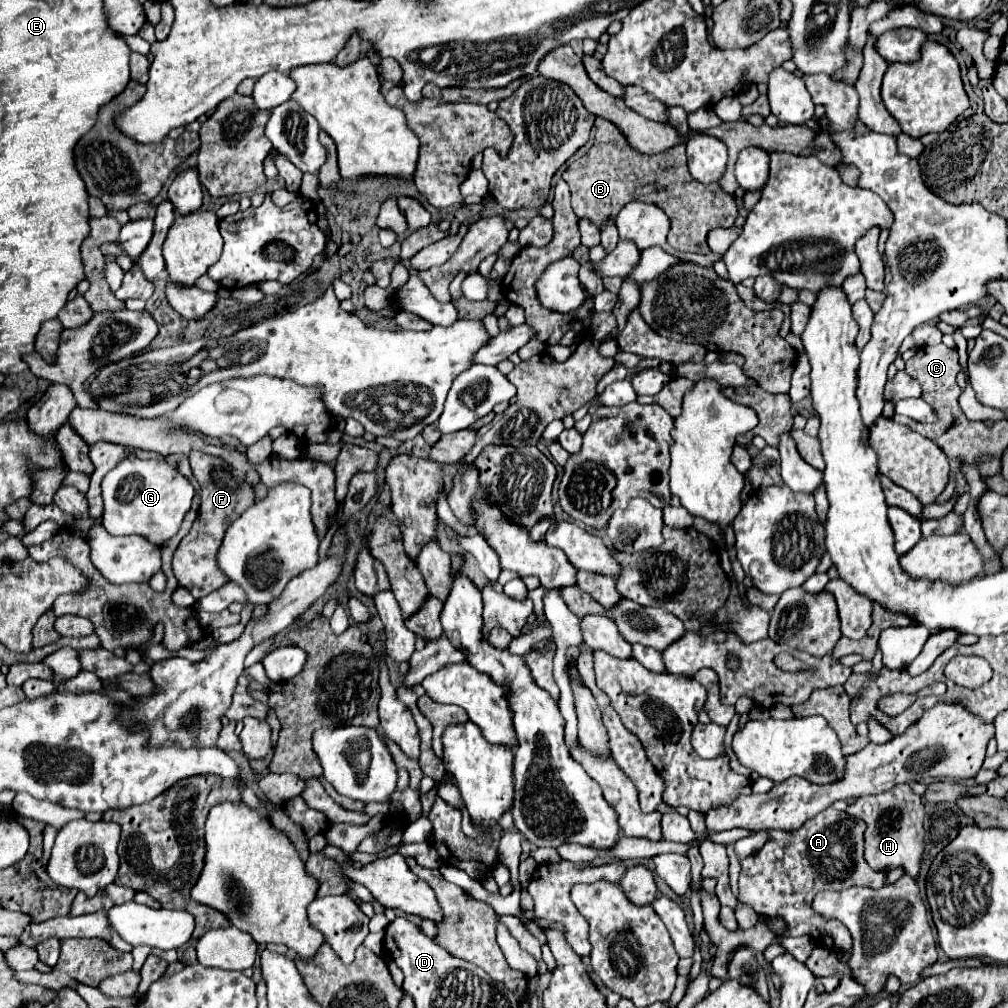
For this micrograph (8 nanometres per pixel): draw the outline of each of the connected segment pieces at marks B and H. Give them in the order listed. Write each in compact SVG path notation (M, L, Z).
M597 117L595 125L597 133L593 147L585 153L585 157L573 161L563 173L563 179L571 189L571 207L575 215L601 227L605 221L613 219L629 201L653 203L669 215L671 229L667 243L673 249L707 255L707 233L715 227L731 227L737 217L733 195L723 193L717 183L705 185L691 177L685 159L685 143L679 143L657 155L645 155L629 145L627 137L621 133L621 129L615 127L615 123Z
M907 783L893 787L881 795L859 797L847 805L847 813L863 819L869 825L865 831L865 861L875 871L891 871L903 867L907 875L917 877L921 853L923 853L923 801L915 795Z

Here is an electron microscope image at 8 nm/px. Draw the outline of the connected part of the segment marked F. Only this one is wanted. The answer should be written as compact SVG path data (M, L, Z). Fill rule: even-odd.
M193 453L193 455L189 455L189 461L191 461L191 469L201 485L201 507L199 507L199 513L197 513L197 519L195 519L191 531L183 537L183 541L179 543L179 547L173 555L173 573L181 587L189 589L189 593L195 599L201 599L201 597L209 595L211 591L225 585L227 579L215 563L217 547L221 545L221 539L223 539L229 523L233 523L233 519L241 517L241 513L247 511L253 503L257 503L257 499L255 499L255 489L245 481L245 473L235 471L223 459L205 455L205 453Z

